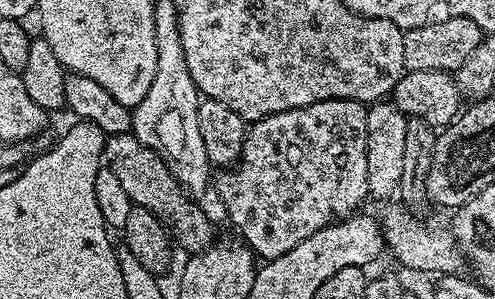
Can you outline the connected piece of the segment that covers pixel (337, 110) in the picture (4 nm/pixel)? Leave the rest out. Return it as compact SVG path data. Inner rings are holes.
M319 100L316 104L254 121L246 129L243 152L237 163L214 177L213 188L219 191L219 200L232 226L240 232L242 243L256 257L269 261L281 254L289 254L289 250L293 250L297 242L305 242L309 234L317 234L317 230L360 211L359 203L369 196L366 153L367 108L358 100Z

